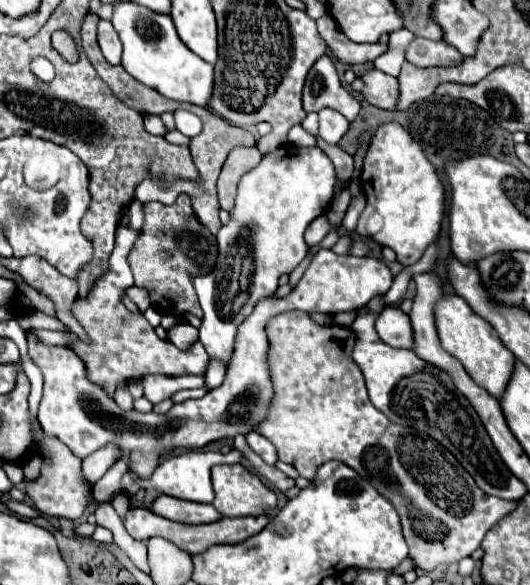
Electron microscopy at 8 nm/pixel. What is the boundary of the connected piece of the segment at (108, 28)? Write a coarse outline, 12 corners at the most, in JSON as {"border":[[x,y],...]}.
{"border":[[99,20],[97,40],[107,62],[121,62],[121,42],[109,20]]}

